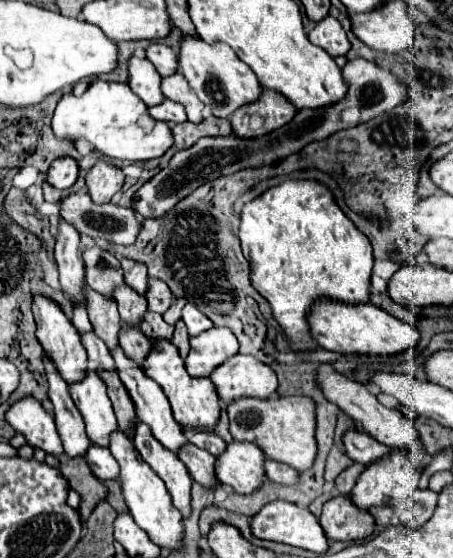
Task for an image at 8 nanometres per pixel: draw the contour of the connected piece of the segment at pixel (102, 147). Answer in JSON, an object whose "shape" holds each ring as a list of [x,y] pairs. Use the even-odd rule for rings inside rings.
{"shape":[[[94,80],[84,94],[76,96],[72,92],[62,94],[54,116],[52,116],[52,130],[56,138],[78,142],[86,140],[94,146],[96,152],[128,162],[142,162],[162,156],[172,144],[172,130],[166,122],[186,122],[186,110],[178,106],[178,102],[170,102],[168,98],[158,106],[146,106],[126,82],[106,82]],[[156,118],[156,120],[154,120]],[[162,120],[162,122],[158,122]]]}

